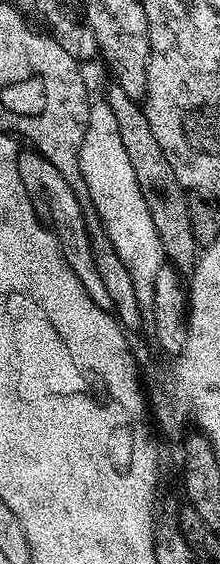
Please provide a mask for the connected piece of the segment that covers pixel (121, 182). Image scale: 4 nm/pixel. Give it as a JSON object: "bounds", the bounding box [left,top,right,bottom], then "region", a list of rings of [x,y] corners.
{"bounds":[79,100,166,307],"region":[[[94,100],[90,104],[87,131],[79,151],[79,167],[87,183],[91,203],[95,211],[99,211],[99,219],[107,231],[107,239],[111,239],[115,255],[119,255],[123,267],[127,267],[127,272],[131,274],[131,284],[135,286],[139,303],[142,307],[152,306],[155,271],[159,271],[166,256],[159,243],[151,211],[147,211],[147,203],[143,203],[143,191],[139,191],[139,179],[135,179],[135,167],[131,167],[127,147],[123,147],[119,119],[115,119],[115,111],[111,111],[108,100]]]}

